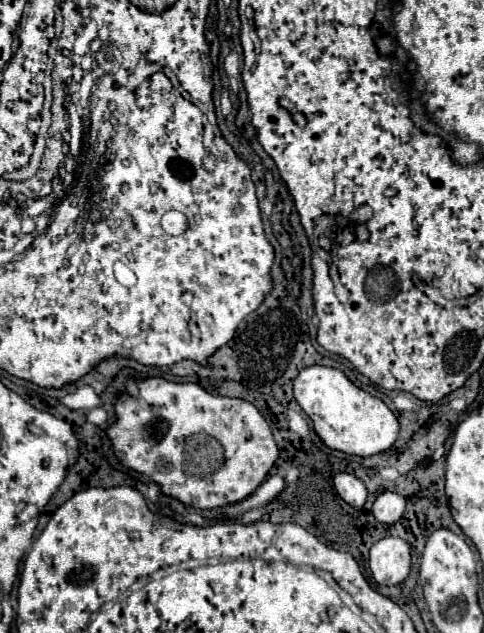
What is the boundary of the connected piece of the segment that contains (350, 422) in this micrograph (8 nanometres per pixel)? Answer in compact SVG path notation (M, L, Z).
M309 366L299 372L293 384L295 400L313 420L319 438L333 450L355 456L373 456L389 450L399 434L399 422L389 406L355 386L341 370L327 366Z

